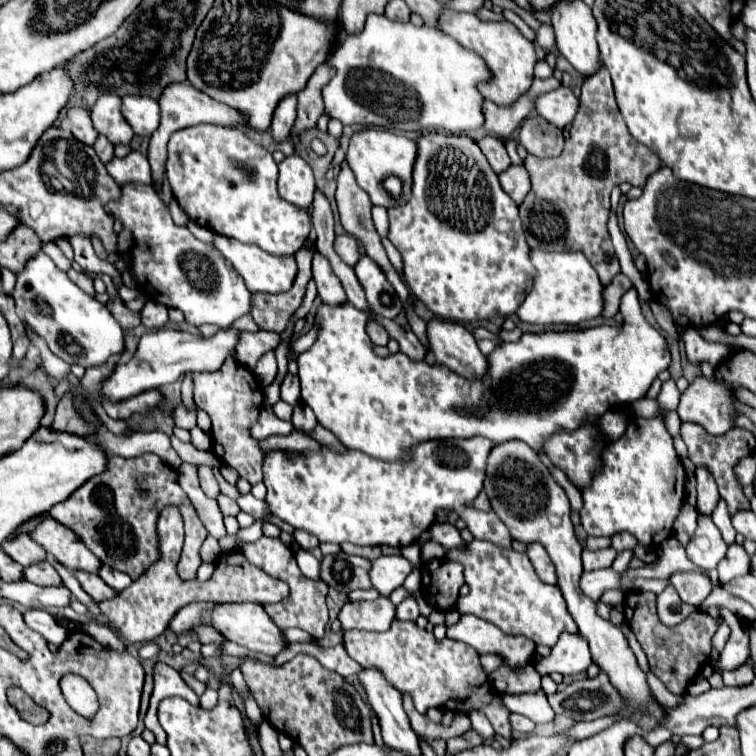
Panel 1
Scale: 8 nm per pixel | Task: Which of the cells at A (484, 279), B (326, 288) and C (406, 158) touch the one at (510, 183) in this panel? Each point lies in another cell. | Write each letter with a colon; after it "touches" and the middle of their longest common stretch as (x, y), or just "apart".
A: touches (505, 191)
B: apart
C: apart

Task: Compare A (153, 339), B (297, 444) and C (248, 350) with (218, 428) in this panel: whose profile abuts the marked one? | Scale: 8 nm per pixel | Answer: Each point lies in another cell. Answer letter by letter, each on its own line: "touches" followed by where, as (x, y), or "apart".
A: touches (213, 371)
B: touches (260, 447)
C: touches (243, 365)

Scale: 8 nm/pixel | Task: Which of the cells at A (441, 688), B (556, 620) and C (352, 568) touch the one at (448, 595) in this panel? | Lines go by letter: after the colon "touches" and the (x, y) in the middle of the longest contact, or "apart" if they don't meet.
A: apart
B: touches (460, 564)
C: apart

